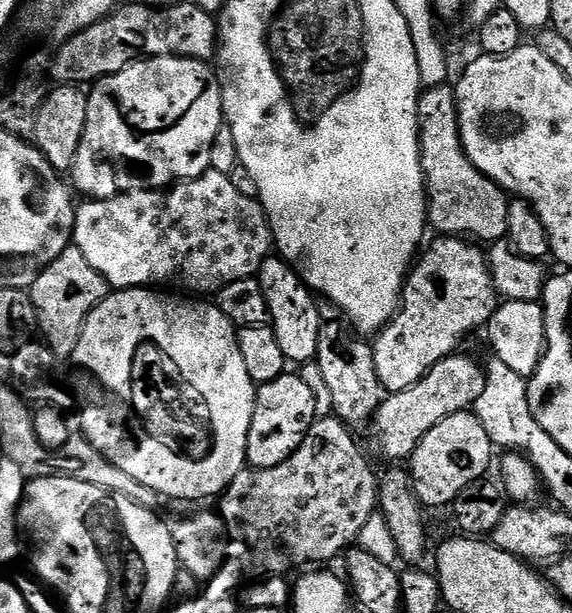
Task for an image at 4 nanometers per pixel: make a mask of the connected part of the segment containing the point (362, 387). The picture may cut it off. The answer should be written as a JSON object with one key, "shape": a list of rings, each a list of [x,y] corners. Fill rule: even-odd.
{"shape":[[[320,305],[319,319],[321,328],[315,362],[321,368],[321,376],[325,376],[325,388],[329,388],[334,417],[352,428],[363,426],[366,422],[368,425],[385,397],[381,380],[377,380],[377,368],[373,364],[374,345],[352,326],[351,321],[336,306]]]}

